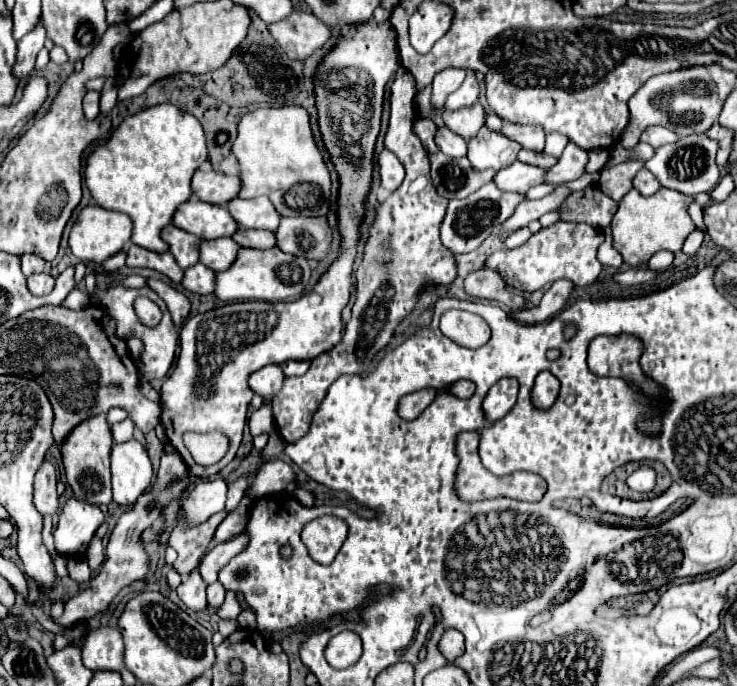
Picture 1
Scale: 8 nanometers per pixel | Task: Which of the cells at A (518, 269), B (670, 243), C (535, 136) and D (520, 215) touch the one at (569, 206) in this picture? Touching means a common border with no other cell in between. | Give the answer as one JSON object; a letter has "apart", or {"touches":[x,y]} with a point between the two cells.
{"A":{"touches":[582,222]},"B":{"touches":[614,213]},"C":"apart","D":{"touches":[562,200]}}

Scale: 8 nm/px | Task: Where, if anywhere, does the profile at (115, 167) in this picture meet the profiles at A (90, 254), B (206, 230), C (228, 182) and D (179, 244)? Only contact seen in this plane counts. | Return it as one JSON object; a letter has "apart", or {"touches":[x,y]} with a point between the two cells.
{"A":{"touches":[120,212]},"B":{"touches":[177,208]},"C":{"touches":[190,181]},"D":{"touches":[162,239]}}

